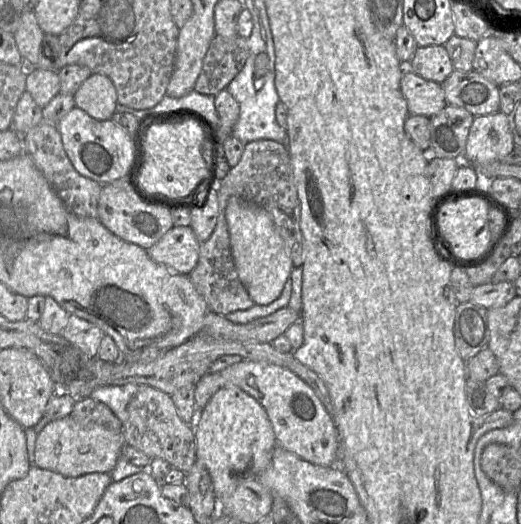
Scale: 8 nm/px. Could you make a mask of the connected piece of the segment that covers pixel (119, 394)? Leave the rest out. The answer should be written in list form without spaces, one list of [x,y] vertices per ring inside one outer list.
[[[128,383],[125,385],[106,385],[106,386],[100,386],[93,390],[93,392],[90,395],[90,398],[101,402],[105,404],[113,413],[114,415],[122,422],[124,423],[128,418],[128,411],[127,406],[133,396],[136,394],[138,390],[138,385],[144,385],[144,384],[134,384],[134,383]]]

